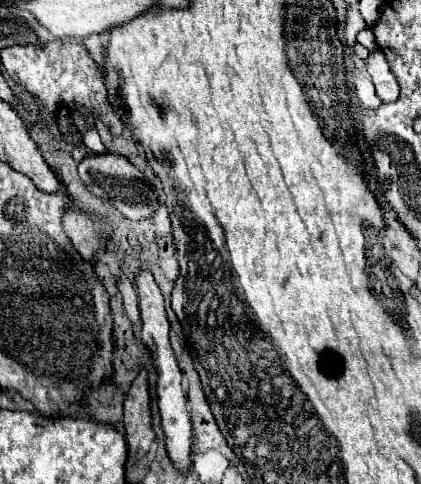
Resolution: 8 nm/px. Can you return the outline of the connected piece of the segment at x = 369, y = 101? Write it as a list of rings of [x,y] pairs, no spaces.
[[[354,57],[354,71],[352,71],[352,91],[354,91],[354,97],[364,105],[364,107],[370,107],[370,109],[378,109],[382,105],[382,101],[378,99],[376,91],[374,91],[374,85],[372,85],[372,79],[370,75],[366,73],[366,63],[358,57]]]

